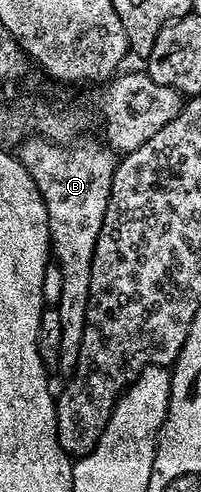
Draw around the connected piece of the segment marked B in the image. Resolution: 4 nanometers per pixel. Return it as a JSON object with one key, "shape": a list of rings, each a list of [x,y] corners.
{"shape":[[[26,139],[21,142],[16,156],[32,175],[50,220],[52,257],[63,273],[63,291],[57,303],[62,324],[62,342],[58,352],[57,372],[73,374],[78,356],[82,332],[88,311],[92,255],[96,251],[96,239],[100,227],[104,227],[104,211],[108,211],[108,199],[112,191],[116,153],[110,147],[78,145],[69,149],[66,143],[45,139]]]}

